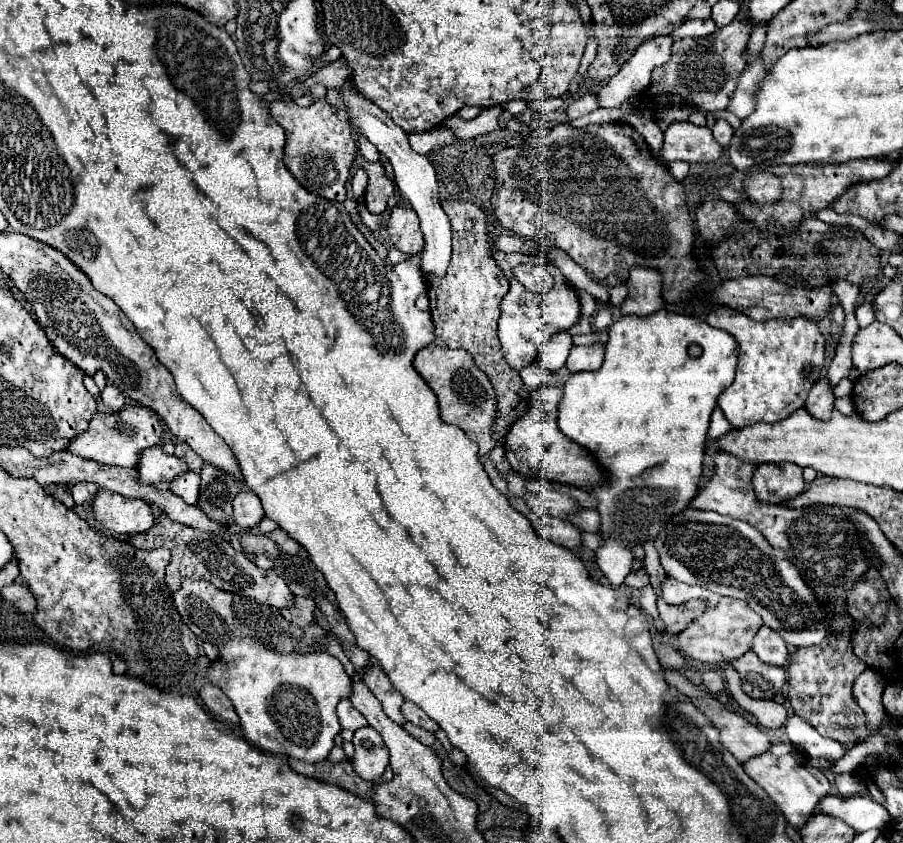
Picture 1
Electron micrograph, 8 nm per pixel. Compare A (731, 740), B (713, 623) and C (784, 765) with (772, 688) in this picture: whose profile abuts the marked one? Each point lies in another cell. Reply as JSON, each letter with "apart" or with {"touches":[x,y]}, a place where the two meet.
{"A":"apart","B":{"touches":[739,657]},"C":"apart"}

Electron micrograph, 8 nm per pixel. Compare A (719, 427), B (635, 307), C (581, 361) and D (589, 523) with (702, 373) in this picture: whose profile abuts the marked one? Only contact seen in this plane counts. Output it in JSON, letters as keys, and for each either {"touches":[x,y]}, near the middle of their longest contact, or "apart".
{"A":{"touches":[709,422]},"B":{"touches":[642,316]},"C":{"touches":[596,369]},"D":{"touches":[599,519]}}

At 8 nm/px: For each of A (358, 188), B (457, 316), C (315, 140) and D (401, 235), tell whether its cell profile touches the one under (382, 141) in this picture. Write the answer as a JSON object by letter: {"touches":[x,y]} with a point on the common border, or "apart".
{"A":"apart","B":{"touches":[450,245]},"C":{"touches":[348,121]},"D":{"touches":[418,224]}}

